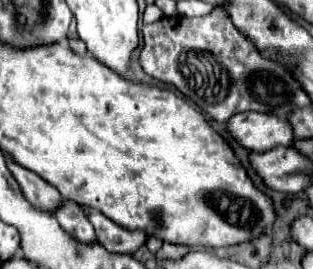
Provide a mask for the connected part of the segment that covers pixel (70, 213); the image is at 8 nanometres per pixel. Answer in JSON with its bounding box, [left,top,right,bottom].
[55,202,95,242]

